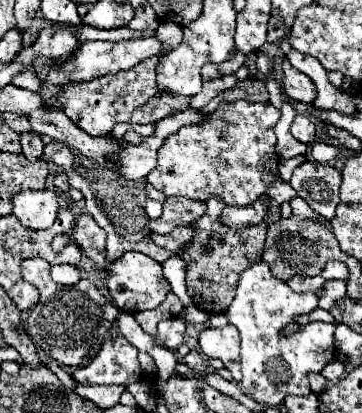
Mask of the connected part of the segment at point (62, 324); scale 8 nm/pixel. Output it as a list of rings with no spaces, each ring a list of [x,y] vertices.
[[[29,258],[21,264],[23,278],[37,286],[41,298],[37,306],[29,312],[27,320],[27,334],[31,336],[33,344],[49,354],[63,366],[81,366],[83,358],[91,360],[101,348],[105,336],[115,328],[115,318],[119,310],[115,310],[113,302],[107,300],[89,280],[81,278],[73,286],[63,286],[51,280],[51,266],[47,260]]]

